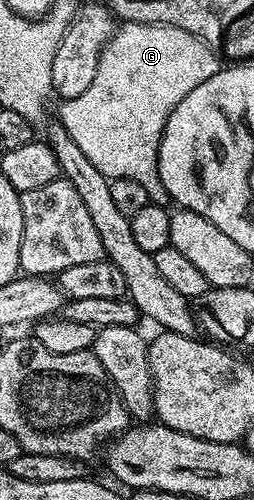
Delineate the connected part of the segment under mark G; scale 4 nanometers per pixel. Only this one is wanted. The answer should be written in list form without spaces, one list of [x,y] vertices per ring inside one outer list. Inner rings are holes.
[[[123,23],[101,49],[93,83],[80,96],[59,105],[57,120],[97,171],[109,179],[137,179],[145,187],[148,202],[166,206],[169,198],[159,178],[159,144],[165,123],[177,103],[219,68],[220,54],[181,27]]]

